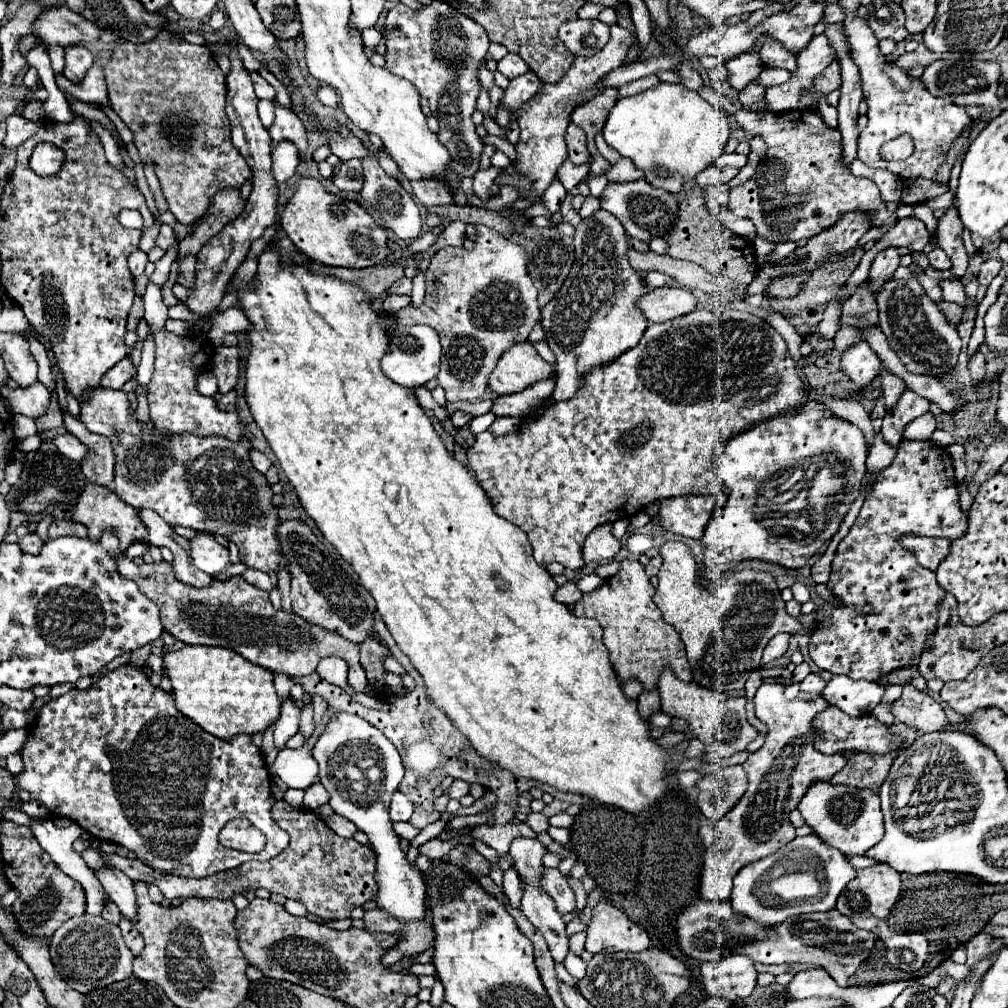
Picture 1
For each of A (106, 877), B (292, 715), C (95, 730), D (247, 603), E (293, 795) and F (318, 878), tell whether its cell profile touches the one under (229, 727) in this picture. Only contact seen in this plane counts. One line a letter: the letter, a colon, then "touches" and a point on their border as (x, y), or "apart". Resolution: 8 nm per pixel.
A: apart
B: touches (279, 712)
C: touches (200, 726)
D: touches (234, 652)
E: apart
F: apart

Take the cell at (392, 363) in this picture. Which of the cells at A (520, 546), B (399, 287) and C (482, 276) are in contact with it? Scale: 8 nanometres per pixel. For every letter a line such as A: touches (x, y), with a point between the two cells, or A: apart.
A: touches (382, 369)
B: apart
C: touches (436, 332)

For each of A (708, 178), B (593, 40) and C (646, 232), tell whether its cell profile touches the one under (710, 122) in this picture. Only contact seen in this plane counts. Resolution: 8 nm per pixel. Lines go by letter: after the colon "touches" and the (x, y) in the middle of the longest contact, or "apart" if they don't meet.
A: touches (702, 170)
B: apart
C: touches (659, 188)

